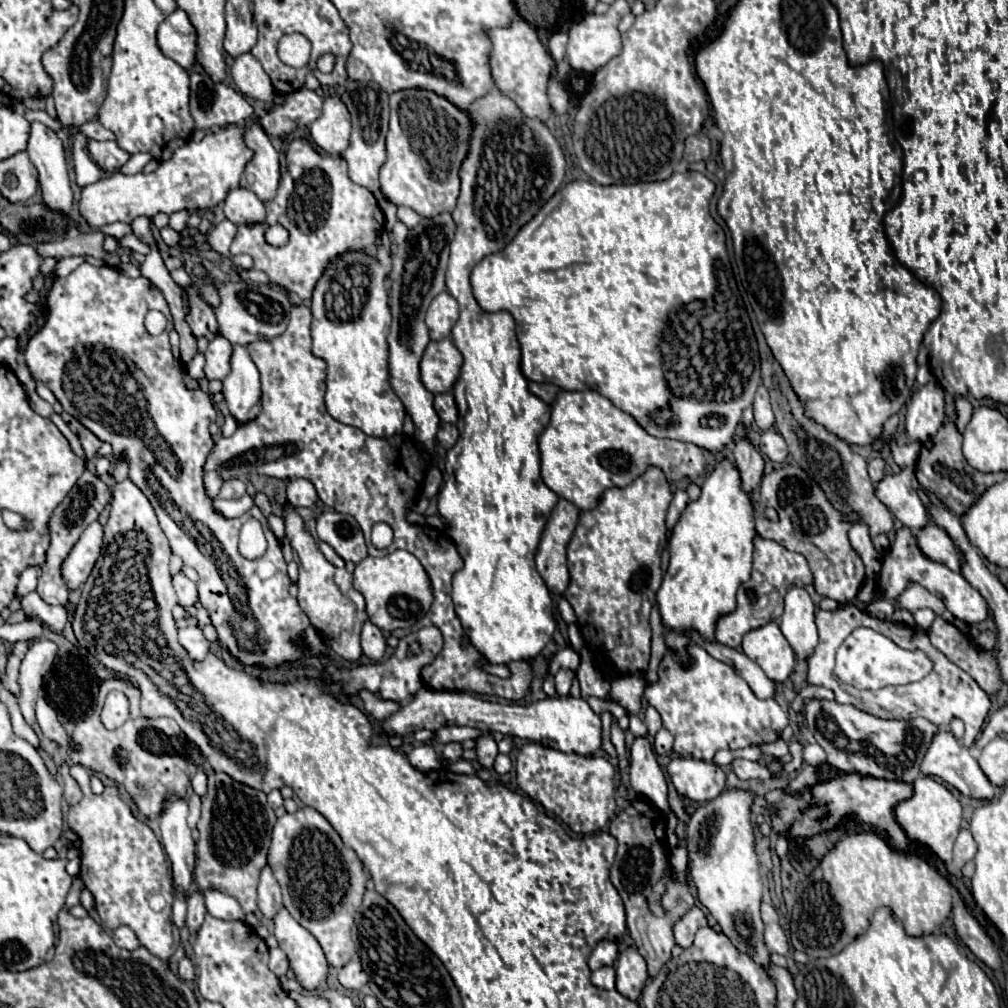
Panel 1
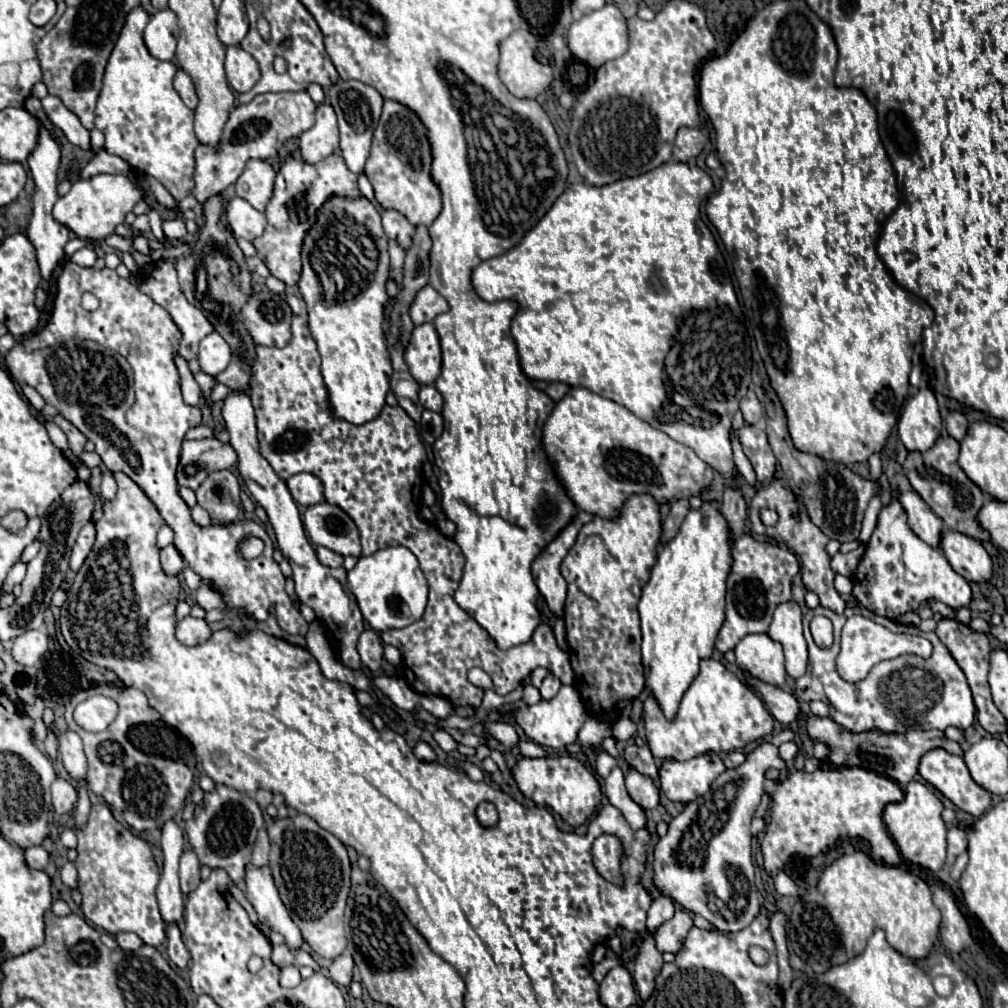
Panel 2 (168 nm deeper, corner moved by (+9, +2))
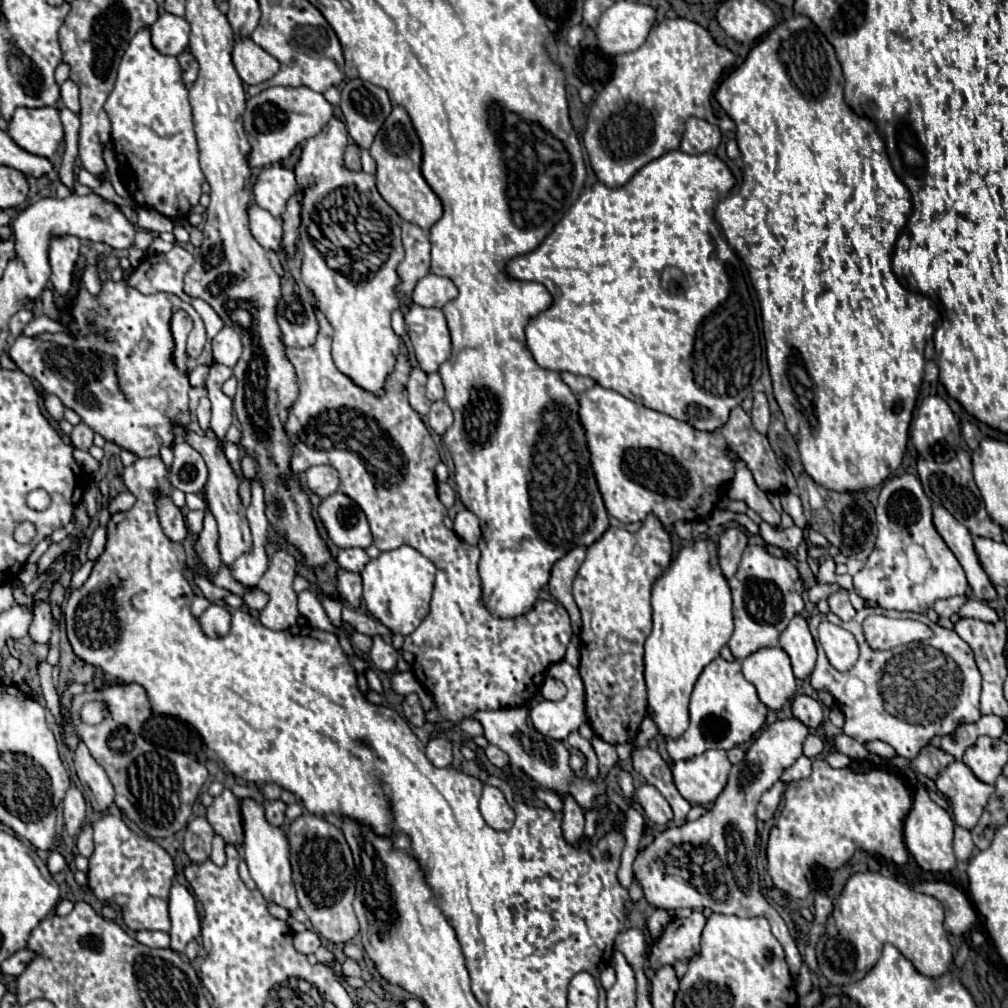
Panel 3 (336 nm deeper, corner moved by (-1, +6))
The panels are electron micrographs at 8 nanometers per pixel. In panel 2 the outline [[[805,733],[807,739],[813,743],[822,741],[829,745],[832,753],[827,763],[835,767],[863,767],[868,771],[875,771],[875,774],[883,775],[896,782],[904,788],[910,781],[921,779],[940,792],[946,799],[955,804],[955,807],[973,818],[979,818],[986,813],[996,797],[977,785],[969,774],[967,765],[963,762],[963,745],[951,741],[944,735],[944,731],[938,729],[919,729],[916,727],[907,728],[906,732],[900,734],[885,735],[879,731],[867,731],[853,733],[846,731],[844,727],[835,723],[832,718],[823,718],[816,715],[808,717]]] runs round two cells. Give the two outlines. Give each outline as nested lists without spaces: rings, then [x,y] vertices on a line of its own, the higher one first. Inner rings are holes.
[[[816,715],[808,717],[806,721],[805,733],[807,739],[813,743],[822,741],[829,745],[832,753],[827,763],[832,763],[835,767],[863,767],[868,771],[875,771],[875,774],[883,775],[896,782],[904,788],[910,781],[918,779],[918,768],[920,760],[928,751],[941,748],[952,755],[962,756],[963,745],[956,741],[951,741],[944,735],[944,731],[938,729],[919,729],[916,727],[907,728],[906,732],[900,734],[885,735],[879,731],[867,731],[863,733],[853,733],[846,731],[844,727],[835,723],[832,718],[823,718]]]
[[[937,748],[928,751],[926,755],[920,760],[918,768],[919,779],[926,782],[936,792],[940,792],[946,799],[955,804],[955,807],[961,809],[965,813],[969,813],[973,818],[979,818],[986,813],[992,804],[995,803],[996,797],[992,793],[985,791],[983,787],[977,785],[969,774],[967,765],[963,762],[962,756],[952,755],[947,751]]]

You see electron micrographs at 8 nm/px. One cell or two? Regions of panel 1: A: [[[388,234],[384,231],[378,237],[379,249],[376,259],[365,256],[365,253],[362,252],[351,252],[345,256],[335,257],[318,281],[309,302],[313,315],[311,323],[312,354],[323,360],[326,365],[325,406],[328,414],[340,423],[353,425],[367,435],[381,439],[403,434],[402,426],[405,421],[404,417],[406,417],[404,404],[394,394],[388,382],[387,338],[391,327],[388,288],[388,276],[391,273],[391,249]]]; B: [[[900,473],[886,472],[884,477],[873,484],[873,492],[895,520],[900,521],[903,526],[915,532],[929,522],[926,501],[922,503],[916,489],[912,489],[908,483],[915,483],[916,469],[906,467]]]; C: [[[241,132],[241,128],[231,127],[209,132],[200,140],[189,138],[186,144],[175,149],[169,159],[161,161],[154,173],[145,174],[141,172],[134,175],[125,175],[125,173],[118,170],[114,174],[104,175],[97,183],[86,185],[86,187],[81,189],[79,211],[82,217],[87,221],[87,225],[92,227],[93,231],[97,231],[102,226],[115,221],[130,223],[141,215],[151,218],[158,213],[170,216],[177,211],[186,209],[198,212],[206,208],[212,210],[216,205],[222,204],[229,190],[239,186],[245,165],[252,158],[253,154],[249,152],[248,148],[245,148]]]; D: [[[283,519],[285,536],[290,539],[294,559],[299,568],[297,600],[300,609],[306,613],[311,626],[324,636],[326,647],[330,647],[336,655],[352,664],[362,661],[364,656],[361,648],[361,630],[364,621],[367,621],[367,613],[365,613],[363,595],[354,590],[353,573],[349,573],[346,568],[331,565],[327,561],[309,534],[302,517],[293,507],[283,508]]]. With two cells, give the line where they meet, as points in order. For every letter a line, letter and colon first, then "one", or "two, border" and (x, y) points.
A: one
B: one
C: one
D: one

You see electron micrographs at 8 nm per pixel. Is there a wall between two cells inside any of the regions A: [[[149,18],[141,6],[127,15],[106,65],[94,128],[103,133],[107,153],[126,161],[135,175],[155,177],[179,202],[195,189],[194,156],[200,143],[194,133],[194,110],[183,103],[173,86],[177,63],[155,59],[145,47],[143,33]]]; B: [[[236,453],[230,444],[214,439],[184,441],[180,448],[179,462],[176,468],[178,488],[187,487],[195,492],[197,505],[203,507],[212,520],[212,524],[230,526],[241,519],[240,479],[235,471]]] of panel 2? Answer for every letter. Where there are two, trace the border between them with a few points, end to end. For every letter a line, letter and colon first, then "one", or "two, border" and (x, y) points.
A: one
B: two, border (234, 469), (224, 467), (210, 471), (195, 491)

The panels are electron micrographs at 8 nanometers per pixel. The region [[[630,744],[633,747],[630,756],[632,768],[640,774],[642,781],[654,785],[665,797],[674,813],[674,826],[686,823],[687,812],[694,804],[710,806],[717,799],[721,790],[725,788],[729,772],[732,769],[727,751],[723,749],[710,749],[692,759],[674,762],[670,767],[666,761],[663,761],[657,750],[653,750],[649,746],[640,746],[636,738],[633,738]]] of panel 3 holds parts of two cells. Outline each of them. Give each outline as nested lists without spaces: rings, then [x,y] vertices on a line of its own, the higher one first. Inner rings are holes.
[[[633,738],[630,744],[633,747],[630,761],[634,771],[640,774],[642,781],[654,785],[665,797],[674,813],[673,825],[680,826],[686,823],[687,812],[693,805],[686,801],[675,787],[672,768],[663,761],[657,750],[649,746],[640,746],[636,738]]]
[[[710,749],[697,757],[672,764],[675,787],[690,804],[710,806],[725,788],[732,763],[727,751]]]

